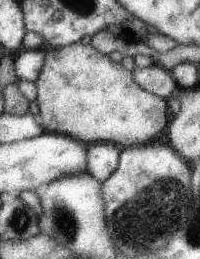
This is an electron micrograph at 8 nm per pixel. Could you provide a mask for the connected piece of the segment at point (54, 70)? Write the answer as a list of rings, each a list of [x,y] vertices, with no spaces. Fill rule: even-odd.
[[[76,42],[59,48],[45,48],[43,66],[35,79],[35,102],[39,107],[38,124],[46,131],[74,138],[83,144],[106,142],[120,149],[145,144],[156,139],[165,129],[171,116],[164,98],[144,91],[135,81],[133,73],[120,62],[96,51],[91,44]]]

